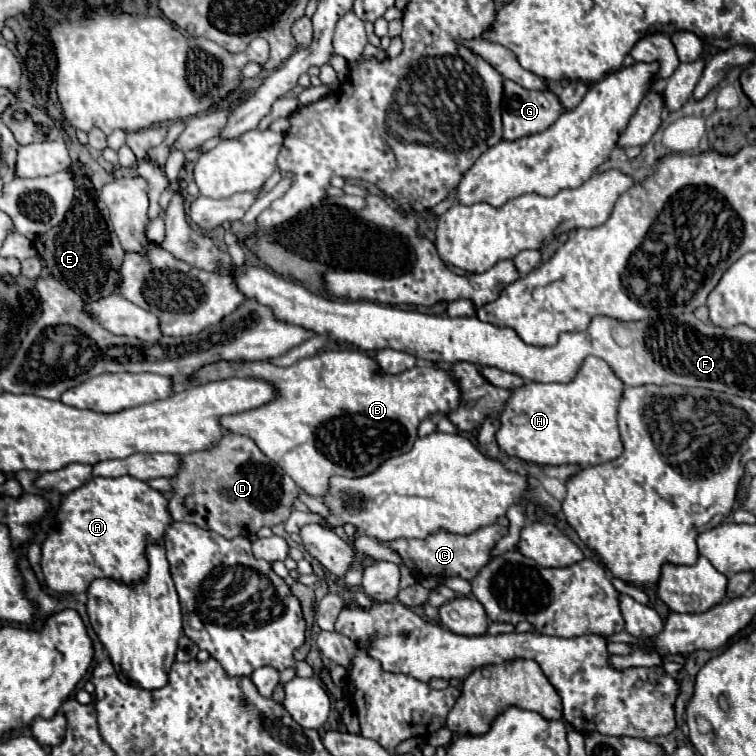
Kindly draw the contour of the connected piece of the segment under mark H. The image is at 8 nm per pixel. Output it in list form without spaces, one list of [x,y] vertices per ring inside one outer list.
[[[586,357],[578,375],[570,383],[530,383],[512,393],[508,411],[500,415],[500,431],[496,433],[500,451],[510,457],[524,459],[536,465],[596,465],[608,463],[622,455],[622,441],[618,433],[618,403],[622,399],[624,383],[598,357]]]

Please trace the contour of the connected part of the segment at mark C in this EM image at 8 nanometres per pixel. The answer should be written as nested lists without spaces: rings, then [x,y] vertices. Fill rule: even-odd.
[[[488,525],[478,529],[472,535],[452,535],[446,531],[438,531],[426,539],[396,539],[396,541],[388,541],[382,543],[386,547],[390,547],[392,551],[396,551],[402,559],[402,563],[418,573],[418,575],[432,575],[432,577],[462,577],[472,581],[480,569],[484,567],[484,563],[488,563],[490,559],[490,551],[496,545],[498,539],[502,539],[508,533],[508,527],[502,525]]]

